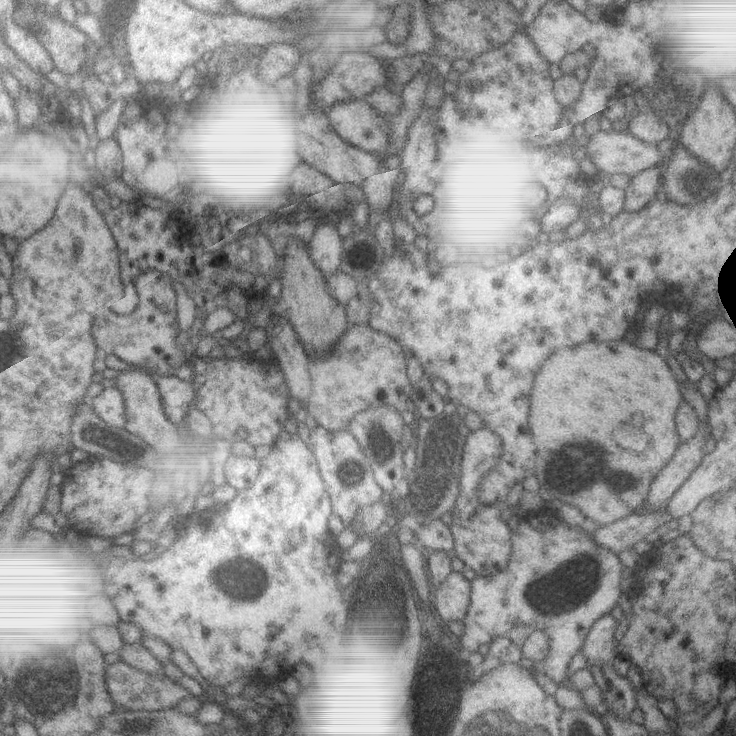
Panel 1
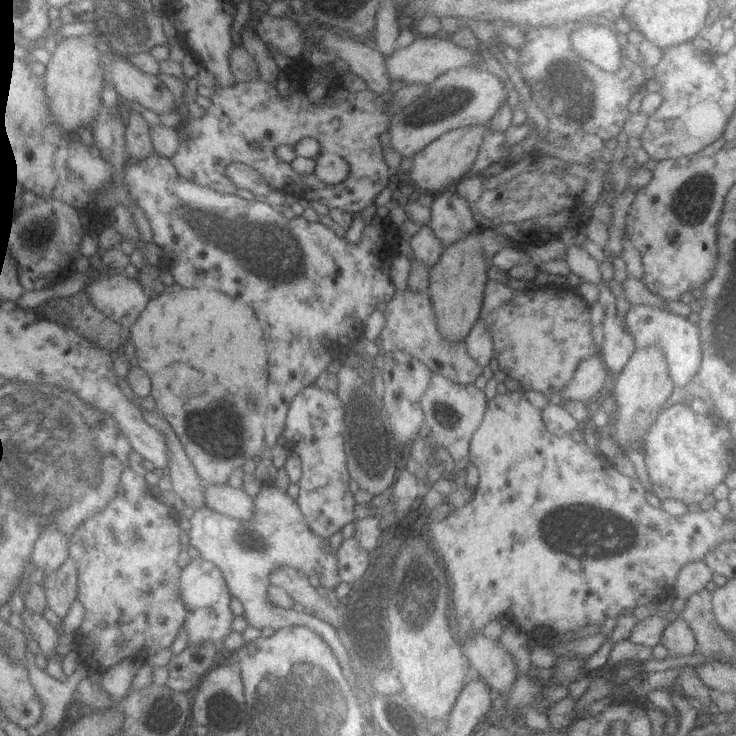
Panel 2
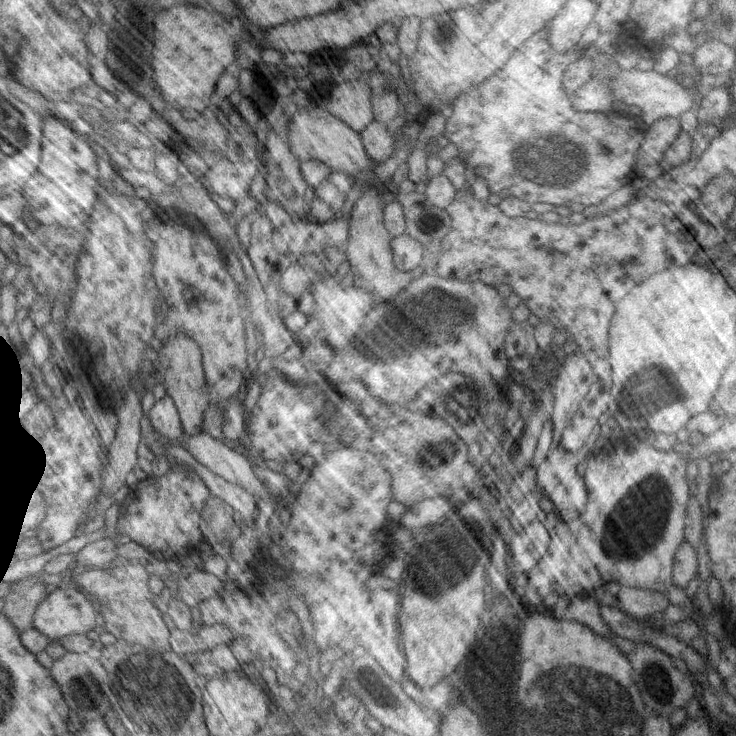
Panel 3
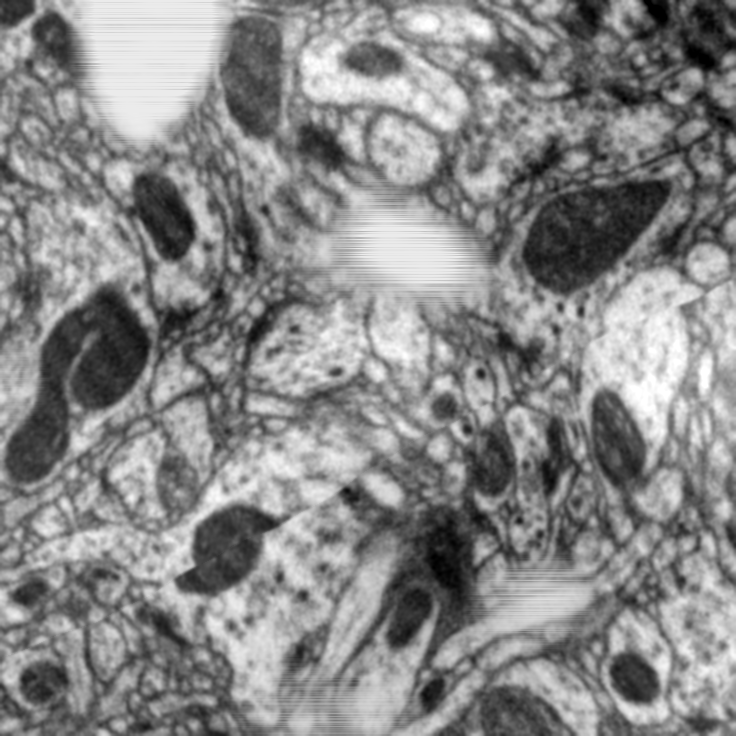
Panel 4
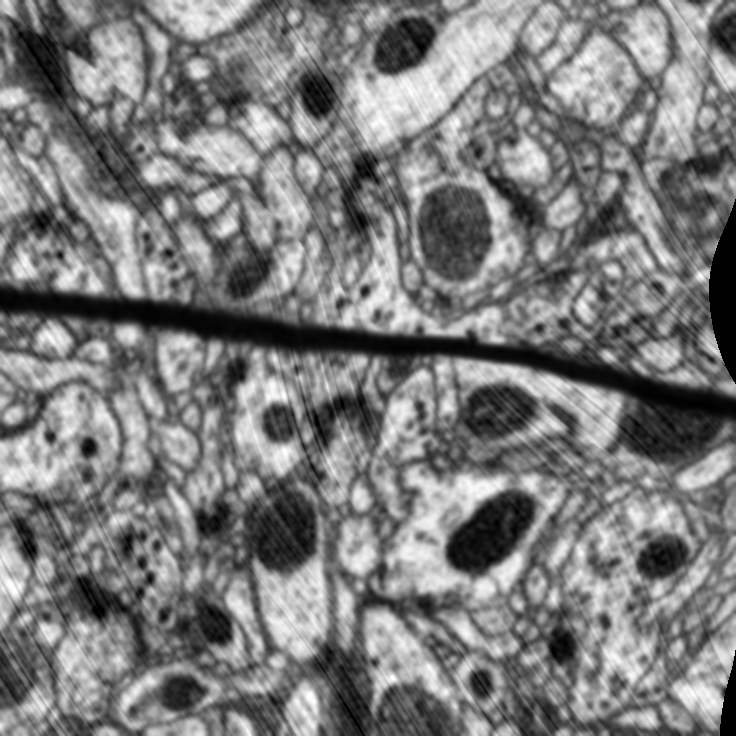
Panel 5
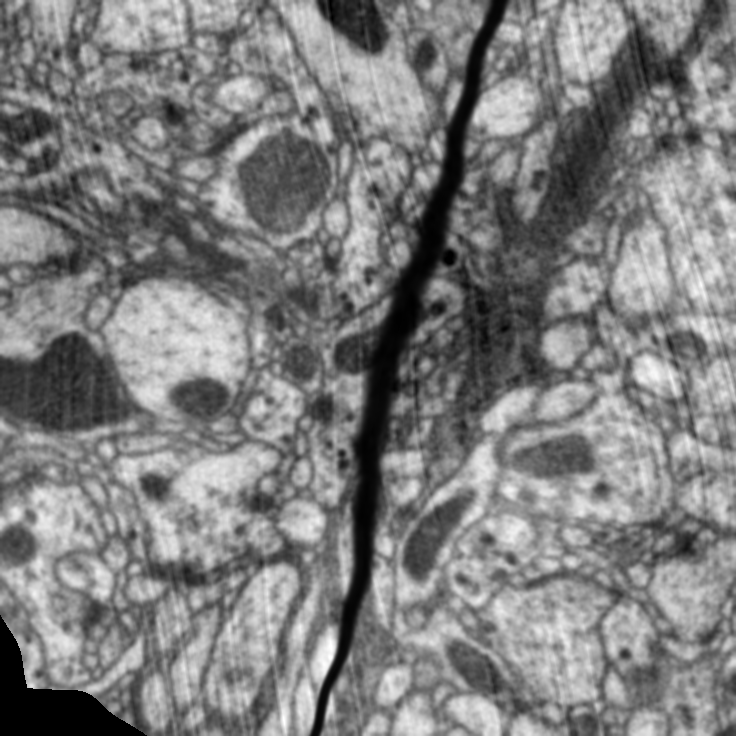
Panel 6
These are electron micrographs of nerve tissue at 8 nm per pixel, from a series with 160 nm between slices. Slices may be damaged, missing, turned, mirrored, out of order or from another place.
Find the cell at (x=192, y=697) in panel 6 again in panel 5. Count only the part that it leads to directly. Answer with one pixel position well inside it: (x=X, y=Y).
(x=476, y=728)

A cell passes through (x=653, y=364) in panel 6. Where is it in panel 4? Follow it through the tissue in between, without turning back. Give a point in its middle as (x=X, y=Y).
(x=173, y=378)

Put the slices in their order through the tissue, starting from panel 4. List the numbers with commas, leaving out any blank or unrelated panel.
4, 2, 1, 3, 5, 6

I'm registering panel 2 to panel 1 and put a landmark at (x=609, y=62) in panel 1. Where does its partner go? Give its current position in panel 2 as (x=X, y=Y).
(x=213, y=38)

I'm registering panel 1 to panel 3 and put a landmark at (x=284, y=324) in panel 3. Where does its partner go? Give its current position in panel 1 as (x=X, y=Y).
(x=222, y=317)

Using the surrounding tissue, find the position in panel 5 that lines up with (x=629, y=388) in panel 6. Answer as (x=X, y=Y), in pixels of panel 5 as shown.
(x=68, y=356)

